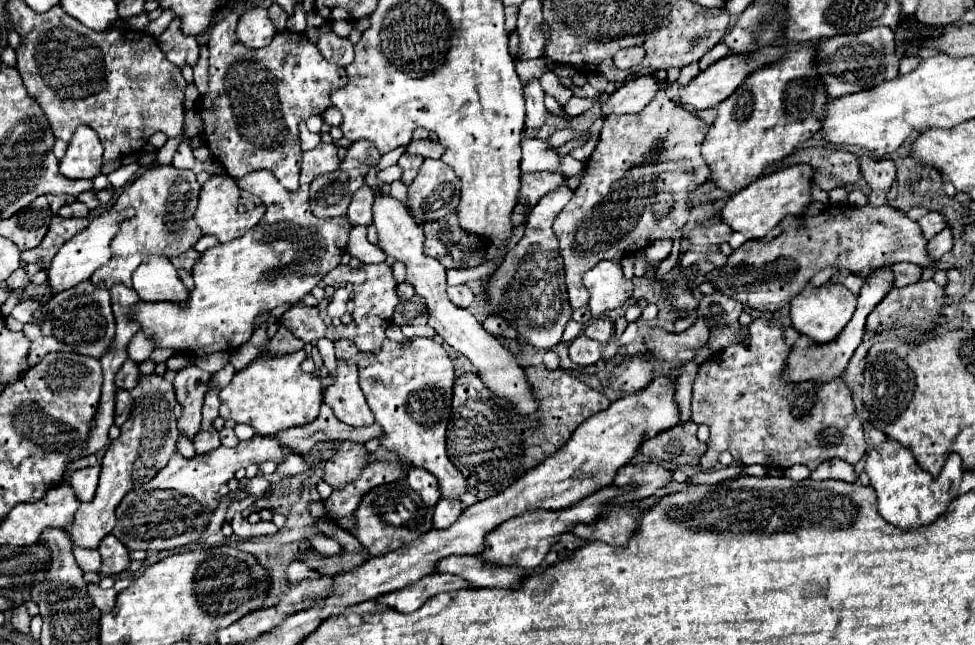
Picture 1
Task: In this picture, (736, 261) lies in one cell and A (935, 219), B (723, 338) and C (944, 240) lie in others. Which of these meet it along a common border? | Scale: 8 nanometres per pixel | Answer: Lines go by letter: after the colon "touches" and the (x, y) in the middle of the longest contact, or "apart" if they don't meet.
A: touches (921, 231)
B: touches (732, 298)
C: touches (927, 253)

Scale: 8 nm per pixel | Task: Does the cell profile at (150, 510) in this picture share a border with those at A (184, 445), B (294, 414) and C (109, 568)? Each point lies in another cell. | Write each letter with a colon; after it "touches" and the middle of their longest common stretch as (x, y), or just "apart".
A: touches (183, 455)
B: touches (264, 435)
C: touches (120, 541)

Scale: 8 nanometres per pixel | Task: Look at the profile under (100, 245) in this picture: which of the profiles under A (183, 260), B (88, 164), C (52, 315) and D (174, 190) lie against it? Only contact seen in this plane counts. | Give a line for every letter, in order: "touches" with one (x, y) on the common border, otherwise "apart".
A: apart
B: apart
C: touches (71, 287)
D: touches (109, 247)

